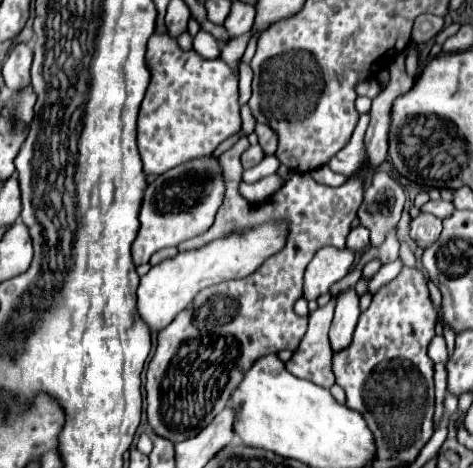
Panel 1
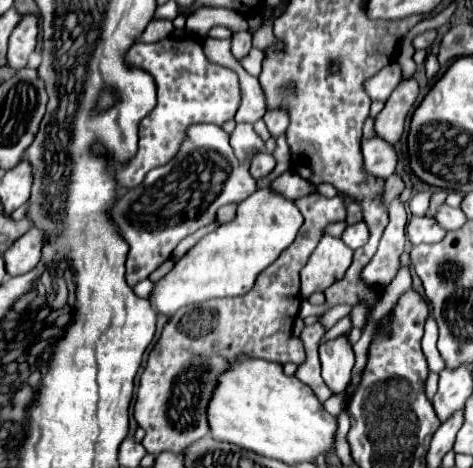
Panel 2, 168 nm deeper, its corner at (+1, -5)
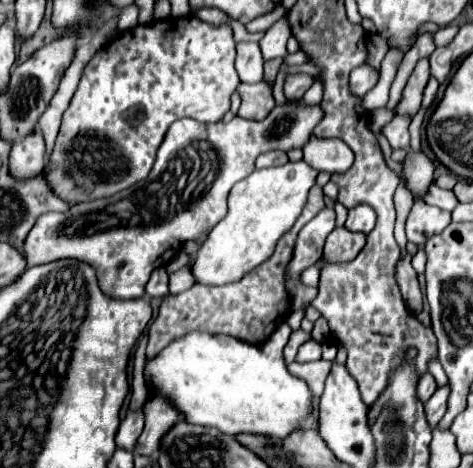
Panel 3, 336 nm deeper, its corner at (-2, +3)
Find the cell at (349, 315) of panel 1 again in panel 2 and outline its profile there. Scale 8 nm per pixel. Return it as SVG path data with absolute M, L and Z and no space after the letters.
M338 336L320 346L322 378L332 394L342 394L350 384L350 370L354 366L354 352L346 336Z

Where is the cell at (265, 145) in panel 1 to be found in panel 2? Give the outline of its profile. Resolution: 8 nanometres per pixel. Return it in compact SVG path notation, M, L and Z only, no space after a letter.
M276 108L276 110L268 110L264 114L264 122L270 130L270 134L274 138L278 138L282 132L286 132L288 124L290 124L290 116L288 116L288 110L286 108Z

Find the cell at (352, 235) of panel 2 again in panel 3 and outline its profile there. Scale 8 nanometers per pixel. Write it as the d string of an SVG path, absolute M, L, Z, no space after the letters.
M361 204L361 206L355 206L355 208L349 210L347 222L345 222L347 230L367 234L367 232L373 230L373 226L375 226L375 212L373 212L373 208Z

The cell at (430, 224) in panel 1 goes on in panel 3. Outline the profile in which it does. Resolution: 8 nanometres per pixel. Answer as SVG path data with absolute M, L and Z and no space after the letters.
M415 200L407 224L405 224L405 232L407 232L407 240L413 244L425 244L431 236L443 232L443 228L447 228L447 224L451 224L451 214L443 212L441 208L429 206L423 200Z

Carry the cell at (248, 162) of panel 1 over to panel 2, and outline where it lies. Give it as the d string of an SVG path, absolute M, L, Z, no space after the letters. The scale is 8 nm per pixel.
M258 152L258 154L254 156L252 164L250 164L250 174L252 174L256 180L260 180L260 178L268 176L268 174L274 170L274 166L276 166L274 156L270 156L270 154L266 154L266 152Z

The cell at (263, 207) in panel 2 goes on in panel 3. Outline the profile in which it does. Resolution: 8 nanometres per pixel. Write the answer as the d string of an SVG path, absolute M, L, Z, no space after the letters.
M287 162L277 168L255 170L251 176L235 184L229 194L229 212L227 216L209 232L207 240L201 244L195 264L193 278L199 284L223 286L239 282L245 272L251 272L257 264L271 258L279 238L291 230L299 218L307 192L315 184L317 170L301 162Z

